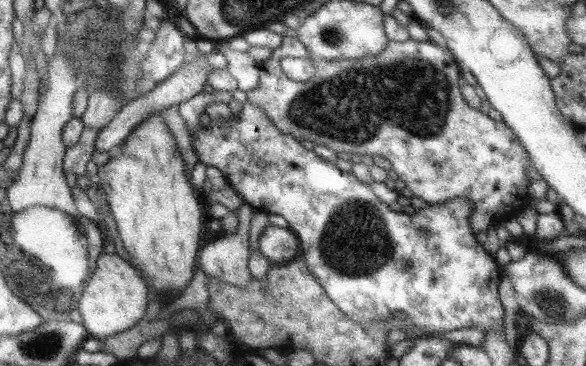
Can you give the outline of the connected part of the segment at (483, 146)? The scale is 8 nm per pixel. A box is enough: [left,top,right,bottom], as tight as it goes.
[245,33,529,235]

